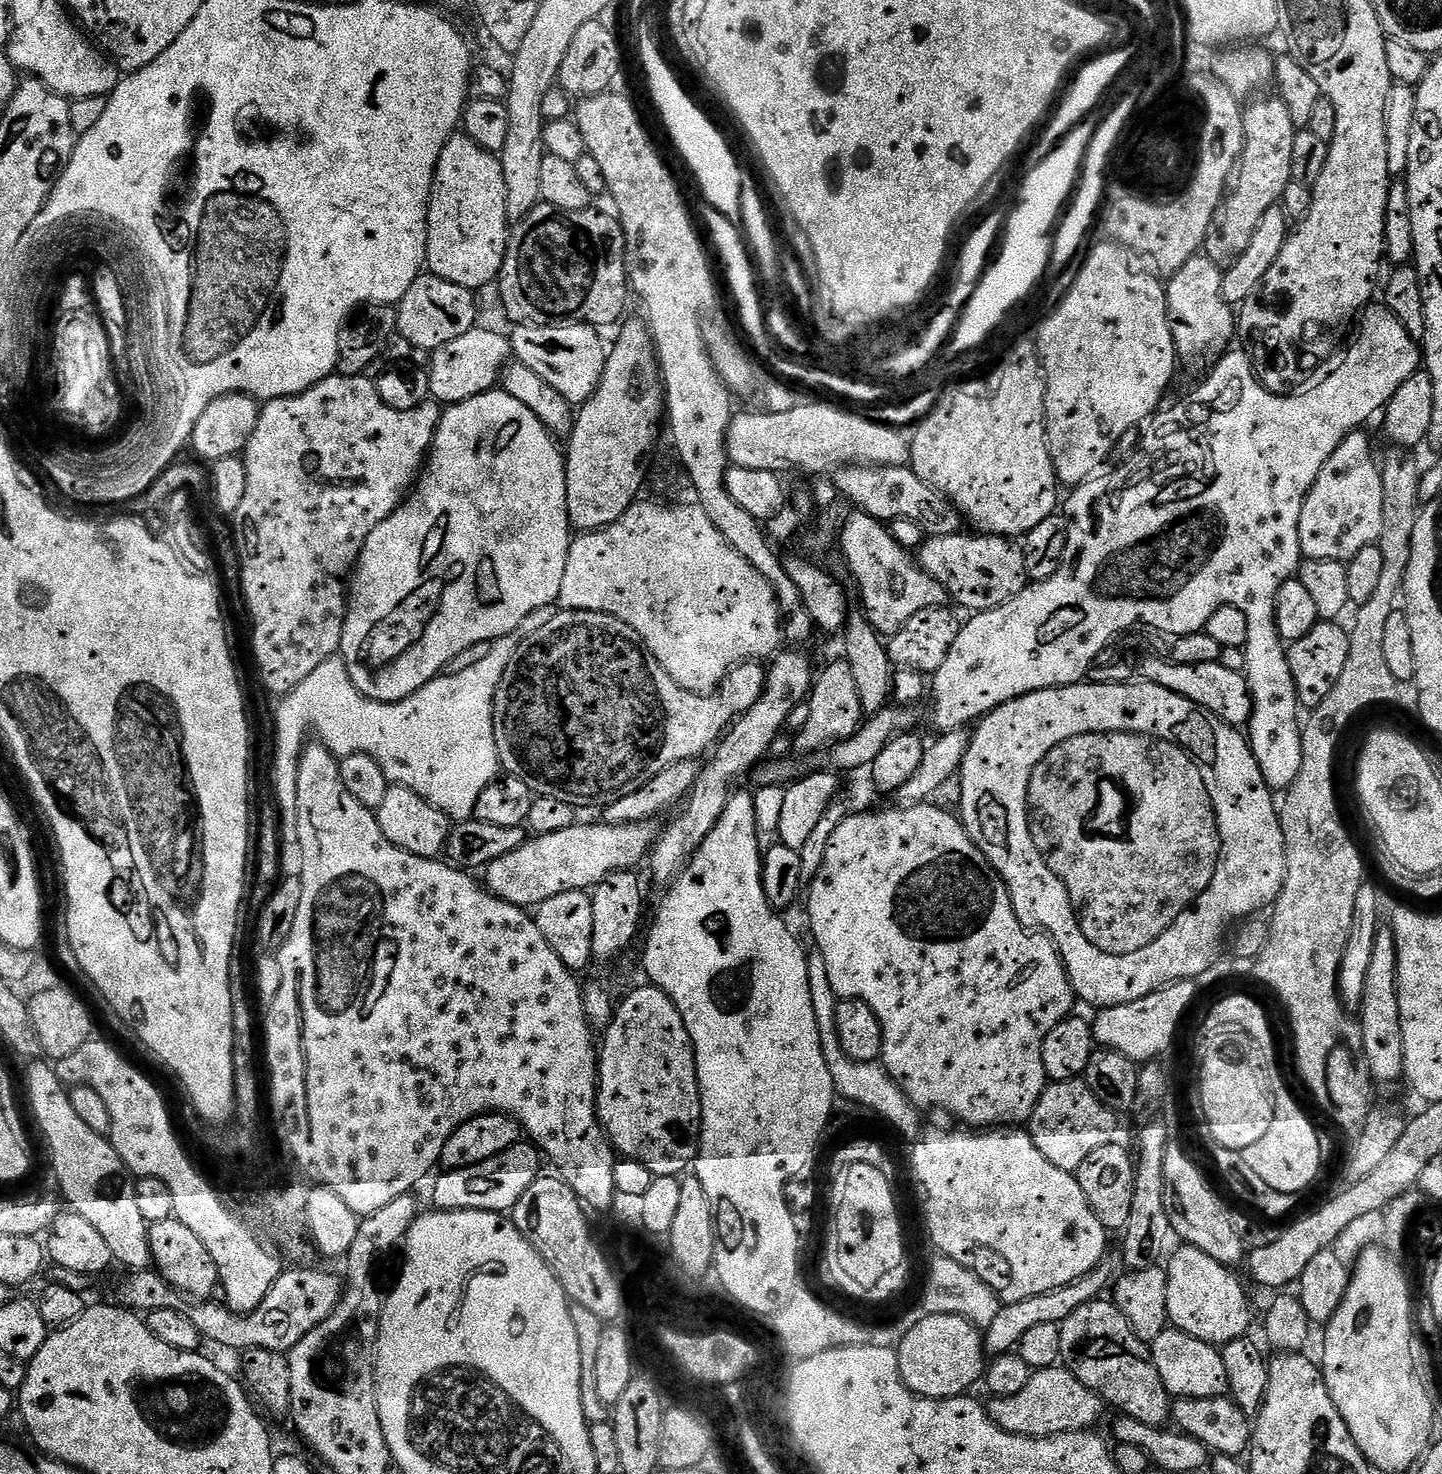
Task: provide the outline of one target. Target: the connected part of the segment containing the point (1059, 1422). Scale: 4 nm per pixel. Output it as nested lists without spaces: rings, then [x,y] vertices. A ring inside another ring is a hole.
[[[1063,1366],[1033,1371],[1030,1382],[1013,1396],[998,1396],[987,1401],[988,1417],[1002,1430],[1015,1436],[1057,1436],[1067,1432],[1095,1429],[1104,1416],[1104,1399],[1090,1390],[1073,1372]]]

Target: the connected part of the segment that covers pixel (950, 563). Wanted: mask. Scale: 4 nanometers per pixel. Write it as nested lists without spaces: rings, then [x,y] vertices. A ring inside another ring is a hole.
[[[961,534],[958,536],[930,536],[921,543],[918,549],[918,563],[930,578],[934,578],[953,601],[957,600],[964,608],[972,608],[973,613],[988,612],[992,608],[1010,602],[1030,581],[1026,574],[1024,549],[1019,543],[1007,536],[986,536],[983,534]]]

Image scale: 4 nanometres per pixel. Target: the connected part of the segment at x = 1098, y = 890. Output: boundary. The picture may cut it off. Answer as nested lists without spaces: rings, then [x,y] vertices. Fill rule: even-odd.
[[[1133,732],[1078,734],[1054,746],[1030,778],[1028,825],[1034,846],[1038,846],[1038,854],[1042,854],[1046,866],[1062,878],[1070,894],[1082,934],[1086,934],[1088,941],[1098,946],[1098,950],[1115,956],[1134,954],[1142,950],[1142,946],[1150,946],[1154,938],[1162,938],[1178,914],[1185,912],[1208,889],[1220,861],[1216,811],[1195,759],[1169,740],[1136,736]],[[1105,782],[1123,788],[1130,801],[1123,838],[1099,834],[1088,836],[1086,825],[1096,811]]]

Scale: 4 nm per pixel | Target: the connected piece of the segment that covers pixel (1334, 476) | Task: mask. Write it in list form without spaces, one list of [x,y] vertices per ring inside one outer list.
[[[1367,431],[1351,432],[1326,458],[1326,466],[1318,470],[1306,502],[1302,502],[1302,518],[1298,518],[1298,542],[1300,554],[1306,560],[1352,560],[1358,550],[1366,550],[1371,544],[1379,545],[1382,534],[1382,474],[1378,463],[1378,452],[1372,449],[1372,440]]]

